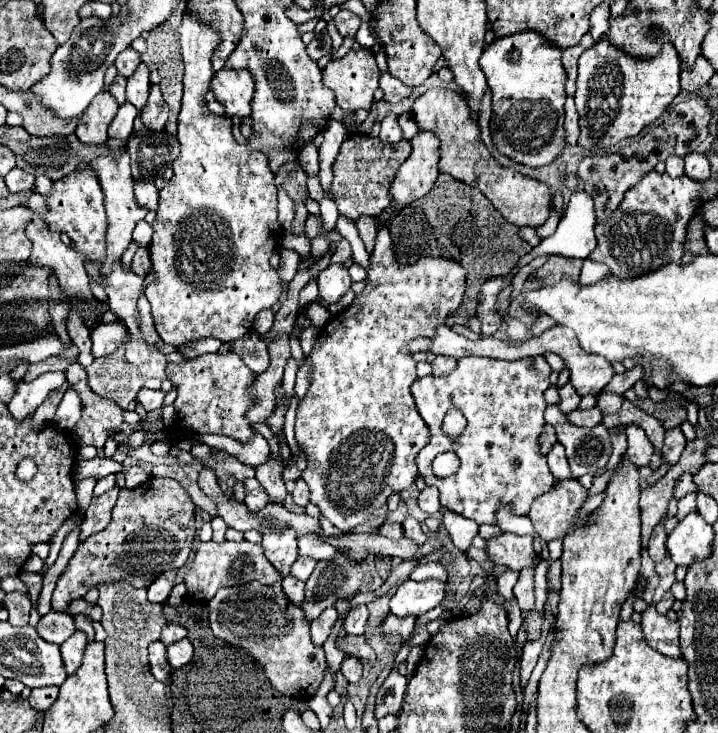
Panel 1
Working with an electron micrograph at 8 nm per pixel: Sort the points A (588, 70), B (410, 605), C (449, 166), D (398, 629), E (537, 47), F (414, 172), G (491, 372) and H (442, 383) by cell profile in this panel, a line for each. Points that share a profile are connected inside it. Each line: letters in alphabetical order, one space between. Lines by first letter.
A
B
C
D
E
F
G H

